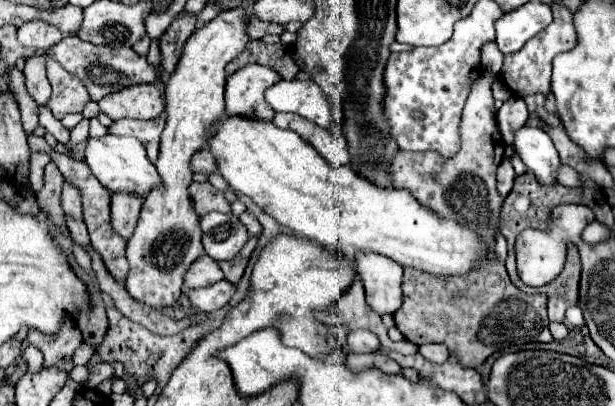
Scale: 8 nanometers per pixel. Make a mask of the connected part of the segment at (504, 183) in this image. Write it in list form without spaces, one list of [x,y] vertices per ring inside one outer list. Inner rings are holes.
[[[505,158],[497,168],[497,190],[499,190],[499,194],[507,196],[513,188],[513,182],[515,182],[515,170],[513,170],[511,162]]]

